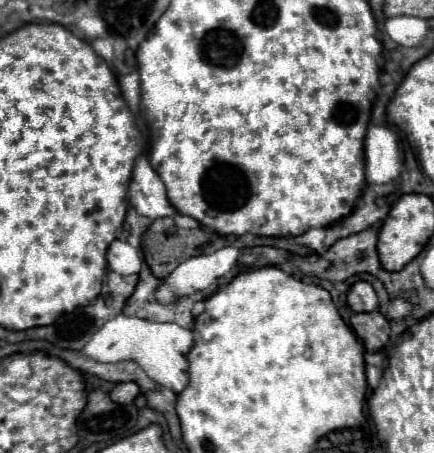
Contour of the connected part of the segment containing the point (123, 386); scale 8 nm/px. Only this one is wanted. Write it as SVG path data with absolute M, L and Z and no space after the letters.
M117 383L109 395L117 405L129 405L139 395L139 385L137 383Z

